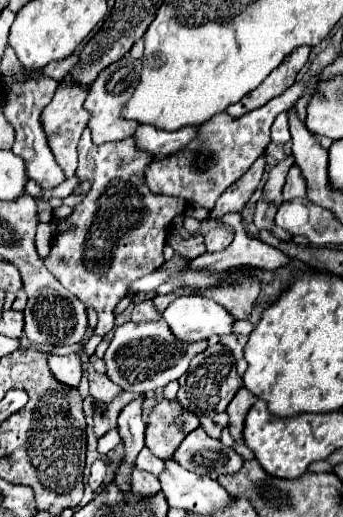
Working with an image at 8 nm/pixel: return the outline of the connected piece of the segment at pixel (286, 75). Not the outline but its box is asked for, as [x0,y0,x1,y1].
[226,47,310,117]

